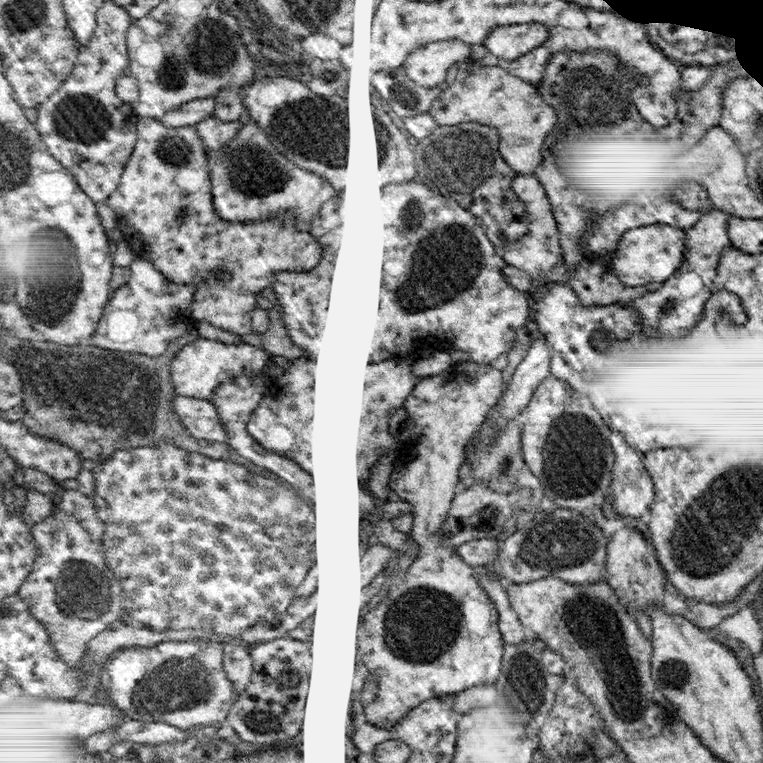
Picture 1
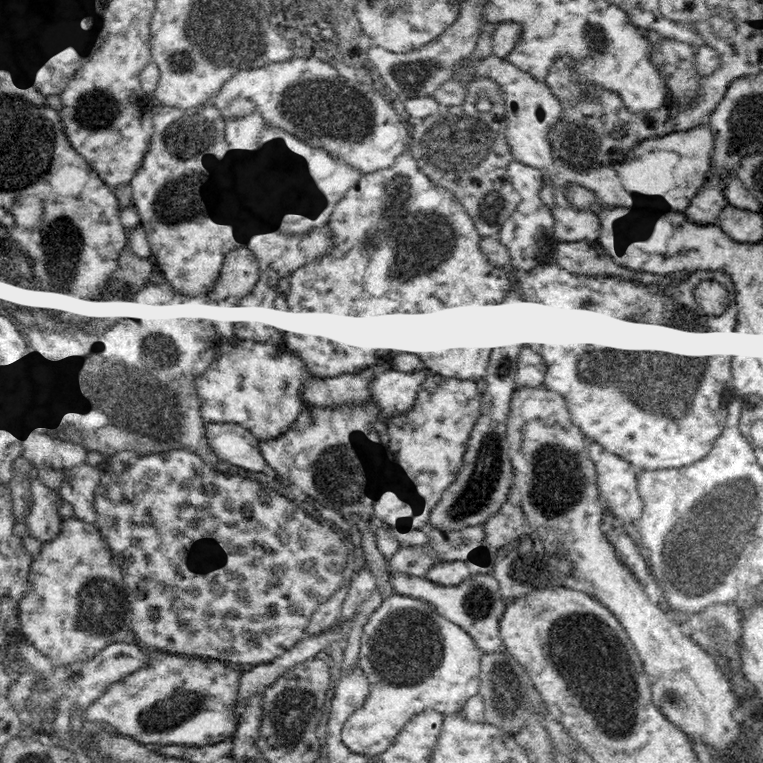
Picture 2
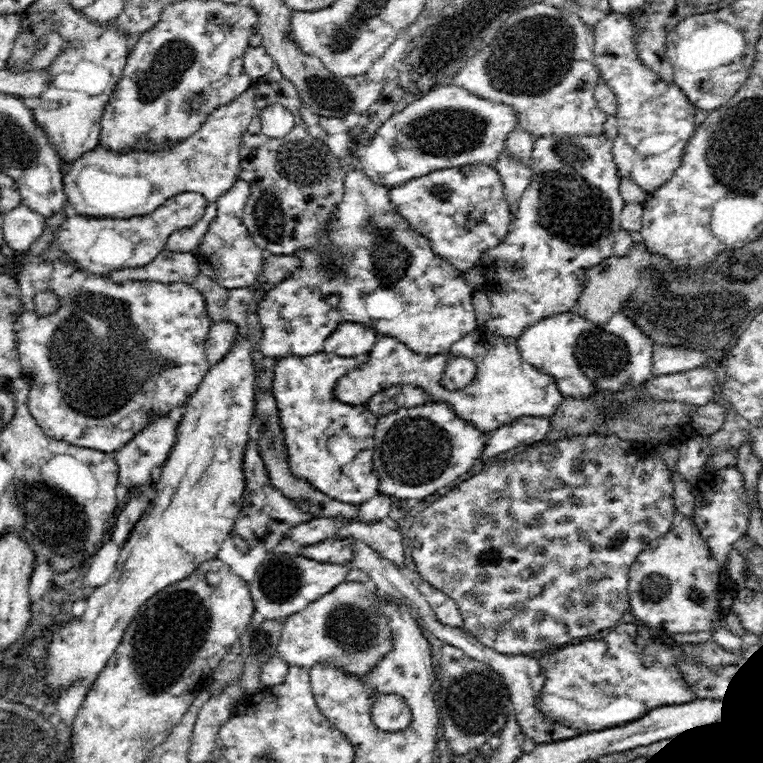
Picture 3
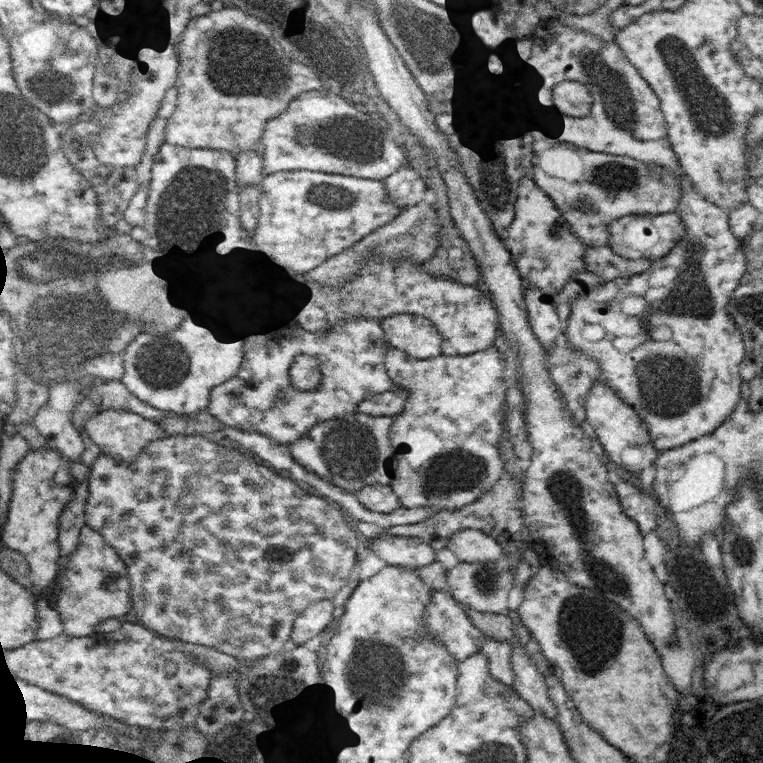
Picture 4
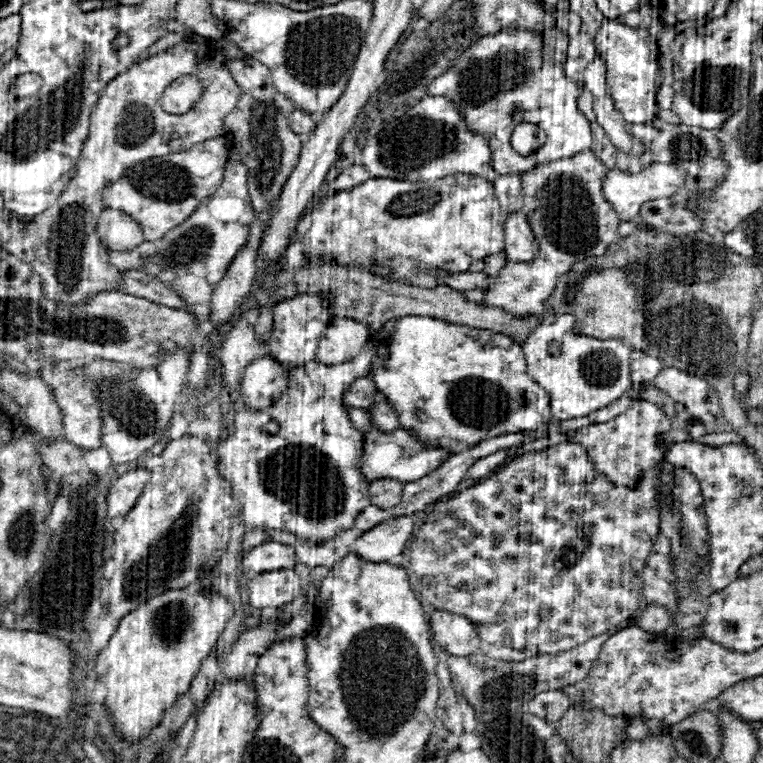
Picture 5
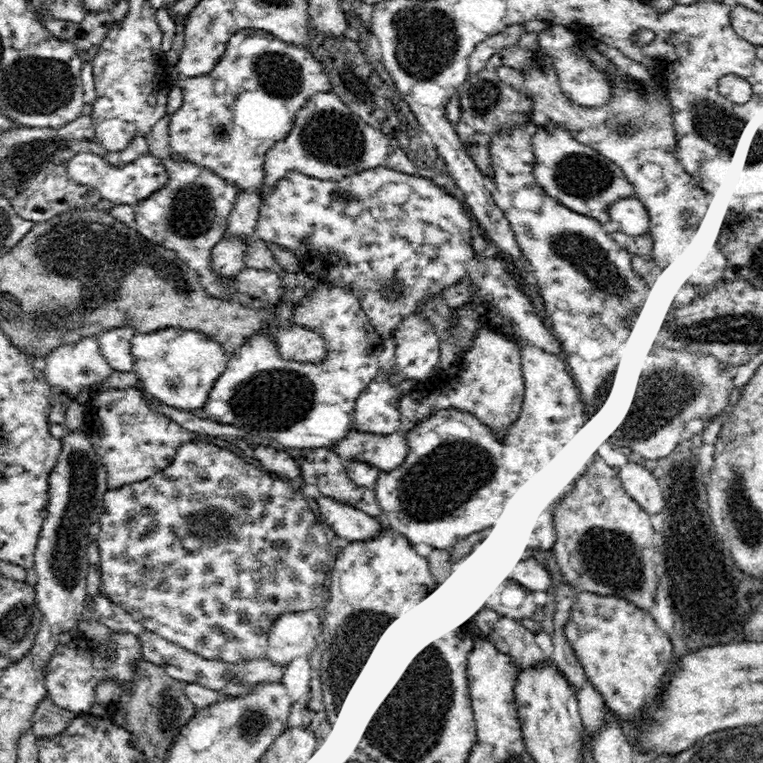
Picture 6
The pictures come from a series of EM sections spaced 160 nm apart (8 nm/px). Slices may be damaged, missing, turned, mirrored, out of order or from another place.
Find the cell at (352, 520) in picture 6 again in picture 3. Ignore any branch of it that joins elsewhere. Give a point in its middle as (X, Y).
(334, 550)

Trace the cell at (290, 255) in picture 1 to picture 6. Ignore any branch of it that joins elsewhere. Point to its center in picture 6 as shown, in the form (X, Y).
(188, 216)

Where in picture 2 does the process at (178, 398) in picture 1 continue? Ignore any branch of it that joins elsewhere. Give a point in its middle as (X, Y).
(237, 446)

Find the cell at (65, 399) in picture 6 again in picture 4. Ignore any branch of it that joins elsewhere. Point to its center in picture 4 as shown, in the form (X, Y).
(54, 421)

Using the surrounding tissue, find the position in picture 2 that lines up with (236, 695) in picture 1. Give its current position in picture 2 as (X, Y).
(250, 712)

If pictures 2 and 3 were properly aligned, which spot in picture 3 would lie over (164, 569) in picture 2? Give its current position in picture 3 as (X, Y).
(597, 554)

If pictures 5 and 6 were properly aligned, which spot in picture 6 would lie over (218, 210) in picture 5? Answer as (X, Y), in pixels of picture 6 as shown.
(531, 201)

